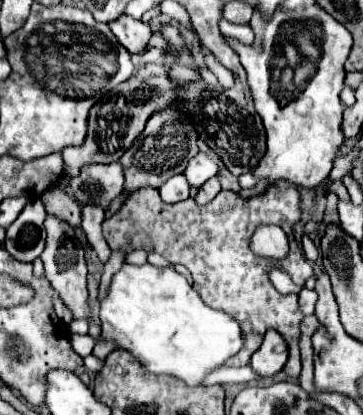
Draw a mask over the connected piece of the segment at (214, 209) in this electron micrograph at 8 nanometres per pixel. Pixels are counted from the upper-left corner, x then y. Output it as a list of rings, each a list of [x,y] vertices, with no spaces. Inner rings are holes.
[[[281,182],[277,188],[269,188],[265,196],[257,198],[237,198],[233,192],[221,190],[217,198],[205,206],[197,206],[193,198],[167,204],[161,200],[159,190],[145,186],[135,190],[111,218],[103,222],[103,236],[111,250],[131,252],[143,248],[145,252],[159,252],[169,264],[183,264],[189,268],[195,280],[195,290],[201,294],[203,302],[213,310],[221,310],[233,316],[243,334],[243,348],[237,356],[229,358],[229,366],[247,366],[251,354],[259,348],[265,332],[269,328],[277,330],[287,346],[289,358],[283,372],[289,378],[297,378],[301,372],[299,358],[299,322],[303,314],[297,308],[297,294],[279,294],[271,280],[269,270],[279,268],[291,276],[295,284],[305,284],[313,276],[311,262],[305,258],[303,250],[297,248],[293,238],[293,224],[301,218],[301,198],[295,184]],[[259,224],[275,224],[289,236],[289,256],[283,260],[257,258],[249,250],[249,238]]]

